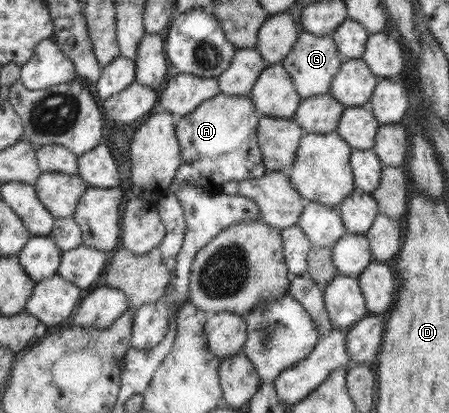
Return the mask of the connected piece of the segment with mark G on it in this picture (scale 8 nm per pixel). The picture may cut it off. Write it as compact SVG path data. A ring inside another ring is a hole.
M300 30L296 45L281 61L281 64L292 77L292 83L294 83L298 95L304 99L329 94L332 79L338 73L343 60L331 36L316 36Z

